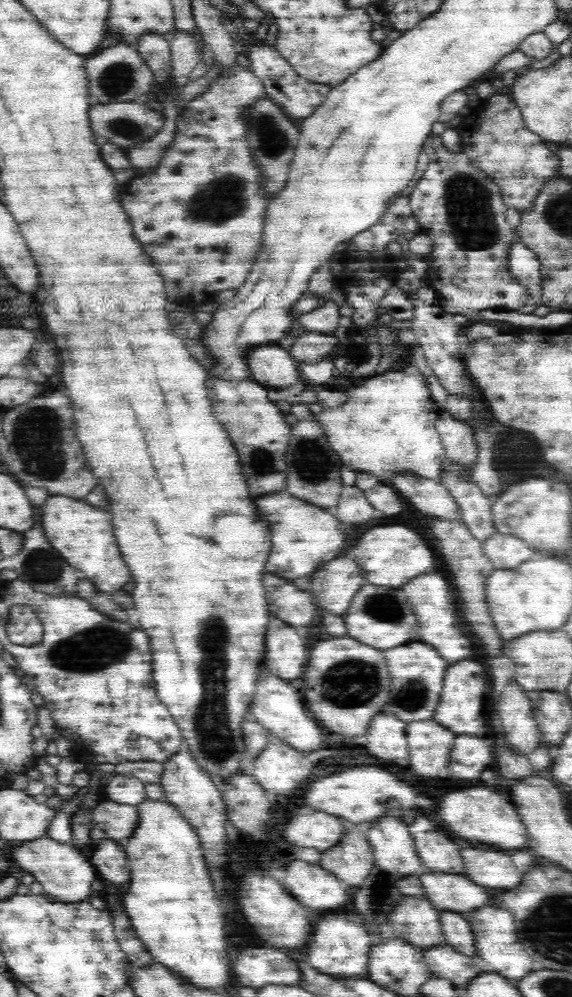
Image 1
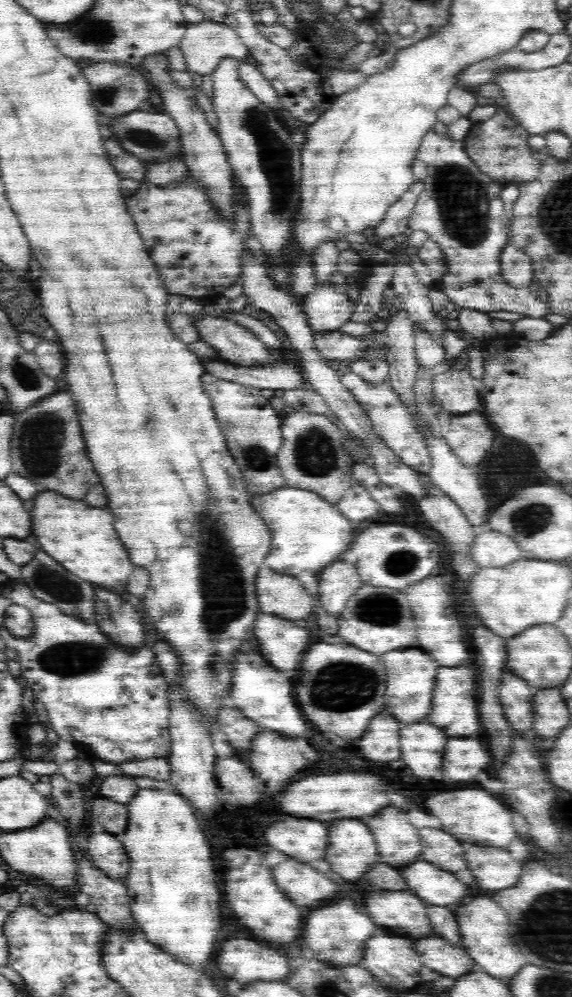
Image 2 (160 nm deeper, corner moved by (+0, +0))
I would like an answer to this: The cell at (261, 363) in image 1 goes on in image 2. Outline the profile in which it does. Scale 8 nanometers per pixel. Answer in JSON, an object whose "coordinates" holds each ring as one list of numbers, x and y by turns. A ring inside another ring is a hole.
{"coordinates":[[204,313,202,318,195,320,195,327,200,336,199,340,206,342,218,352,217,359,228,360,232,364,238,364,245,368,254,368,254,366,266,366,266,362,270,360,271,352,262,344,258,336,250,331,246,331,242,325,238,325,235,321,230,321,221,316,212,316]]}

